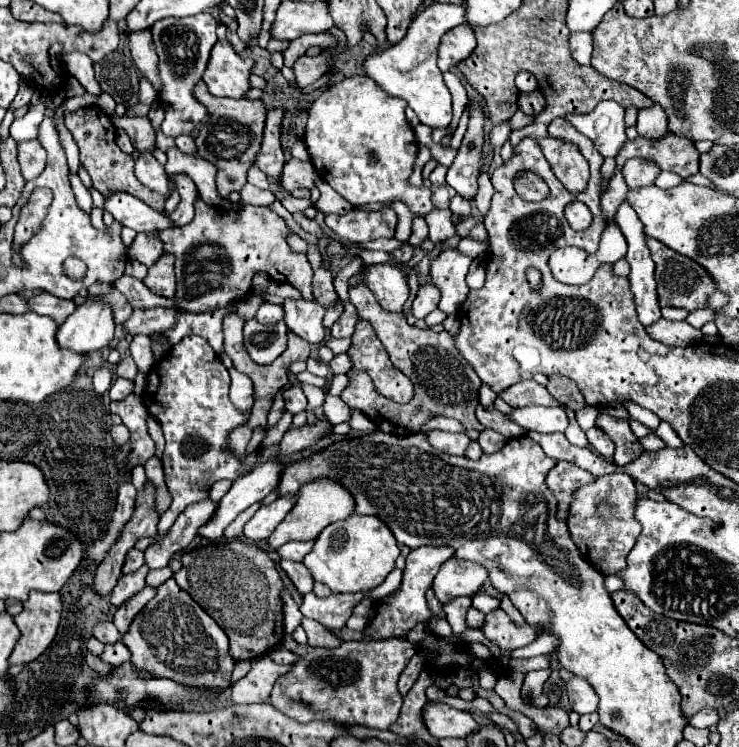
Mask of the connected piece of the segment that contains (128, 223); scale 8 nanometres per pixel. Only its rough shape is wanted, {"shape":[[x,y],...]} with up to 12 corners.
{"shape":[[123,191],[105,210],[137,233],[172,227],[162,213]]}

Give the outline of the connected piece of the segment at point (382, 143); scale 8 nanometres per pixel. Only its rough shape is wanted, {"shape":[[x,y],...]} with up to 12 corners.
{"shape":[[346,77],[312,103],[304,143],[348,203],[434,209],[408,183],[404,99]]}

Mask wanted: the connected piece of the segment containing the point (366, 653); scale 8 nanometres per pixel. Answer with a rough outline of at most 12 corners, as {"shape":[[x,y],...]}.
{"shape":[[406,637],[302,655],[270,703],[298,723],[388,729]]}

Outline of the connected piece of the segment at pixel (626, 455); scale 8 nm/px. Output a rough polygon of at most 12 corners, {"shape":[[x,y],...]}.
{"shape":[[606,413],[596,427],[614,441],[614,463],[626,465],[642,455],[628,421]]}

